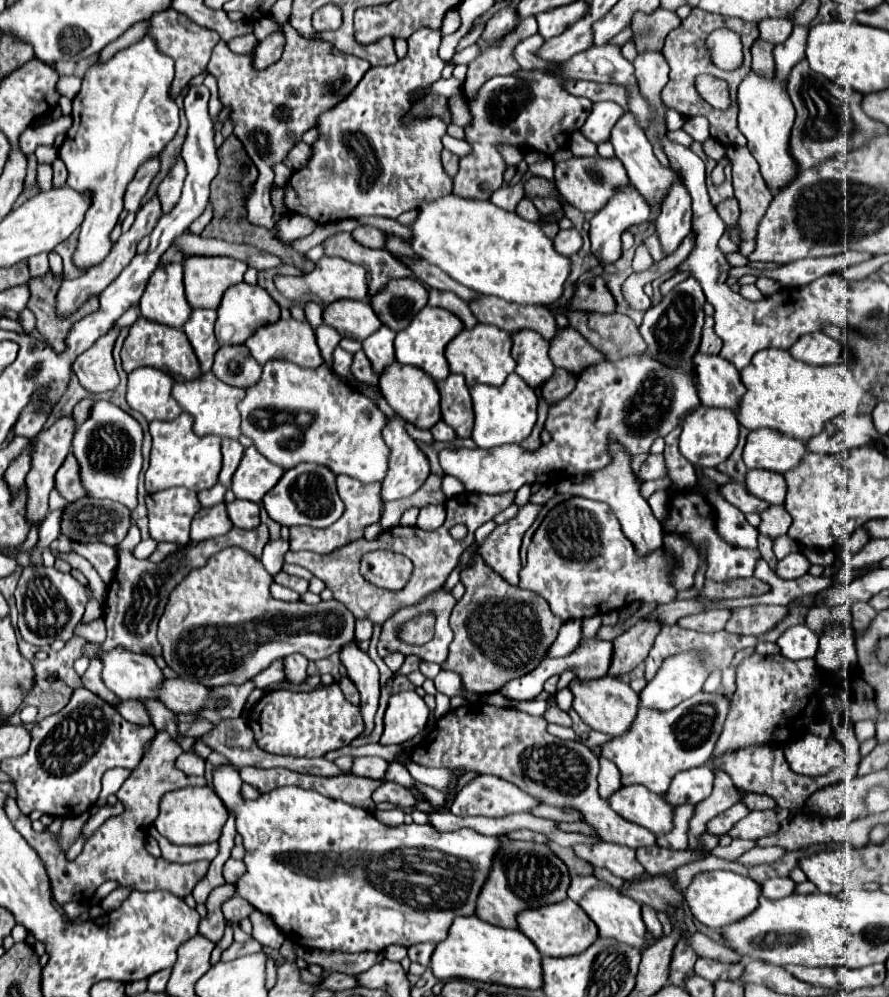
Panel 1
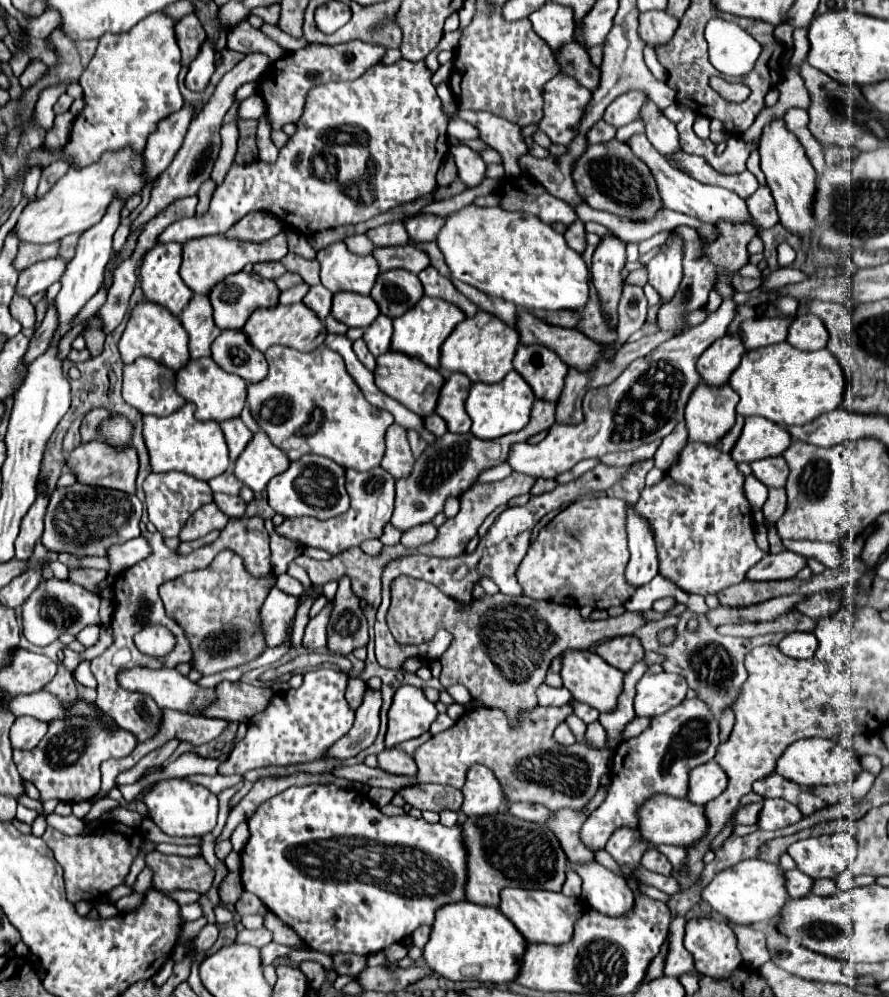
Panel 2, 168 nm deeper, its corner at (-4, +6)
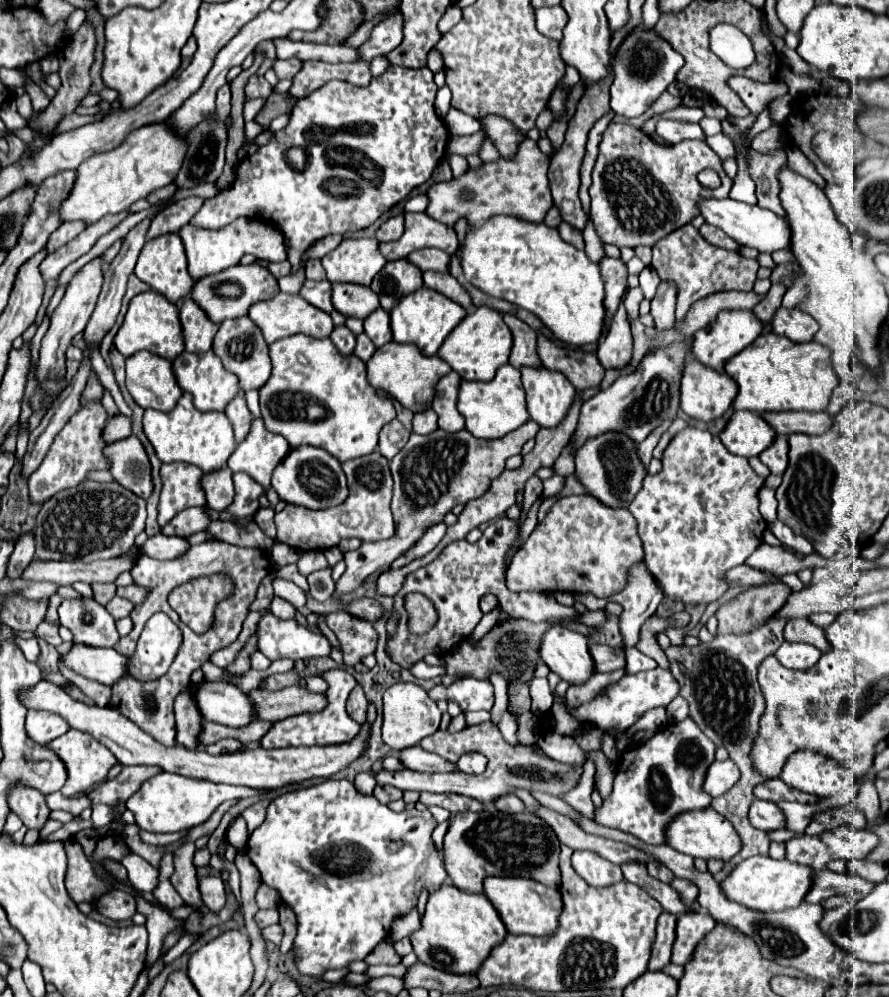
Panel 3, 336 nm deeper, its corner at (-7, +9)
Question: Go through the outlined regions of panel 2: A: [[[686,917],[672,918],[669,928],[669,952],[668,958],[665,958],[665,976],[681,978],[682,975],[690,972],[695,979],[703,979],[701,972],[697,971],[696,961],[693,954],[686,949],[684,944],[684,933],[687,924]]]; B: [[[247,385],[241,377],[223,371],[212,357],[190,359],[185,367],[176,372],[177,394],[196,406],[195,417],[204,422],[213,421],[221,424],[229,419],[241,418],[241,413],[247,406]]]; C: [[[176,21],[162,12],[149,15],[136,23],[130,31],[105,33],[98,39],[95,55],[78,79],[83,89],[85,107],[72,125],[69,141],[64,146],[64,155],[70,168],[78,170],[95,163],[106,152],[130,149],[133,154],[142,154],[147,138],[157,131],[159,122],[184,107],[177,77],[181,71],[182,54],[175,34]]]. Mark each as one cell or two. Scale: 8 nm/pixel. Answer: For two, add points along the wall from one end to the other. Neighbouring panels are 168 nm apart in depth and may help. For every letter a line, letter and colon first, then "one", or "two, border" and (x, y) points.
A: one
B: one
C: one

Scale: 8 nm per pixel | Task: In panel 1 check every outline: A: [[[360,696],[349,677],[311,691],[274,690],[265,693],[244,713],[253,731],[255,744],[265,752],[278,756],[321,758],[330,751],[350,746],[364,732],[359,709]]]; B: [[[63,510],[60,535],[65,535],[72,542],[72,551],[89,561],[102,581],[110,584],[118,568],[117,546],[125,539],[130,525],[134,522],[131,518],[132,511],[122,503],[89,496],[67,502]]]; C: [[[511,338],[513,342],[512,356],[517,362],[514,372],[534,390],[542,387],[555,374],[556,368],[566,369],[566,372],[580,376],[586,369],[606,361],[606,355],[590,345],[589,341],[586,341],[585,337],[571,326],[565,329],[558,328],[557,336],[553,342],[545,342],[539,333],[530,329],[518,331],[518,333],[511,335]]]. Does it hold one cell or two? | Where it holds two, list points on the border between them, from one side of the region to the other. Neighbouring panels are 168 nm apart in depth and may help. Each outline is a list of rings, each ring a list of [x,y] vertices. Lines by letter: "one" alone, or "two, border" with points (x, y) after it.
A: two, border (338, 683), (342, 694), (350, 702), (357, 705)
B: two, border (72, 542), (100, 541), (116, 547)
C: two, border (550, 342), (548, 356), (555, 368)

